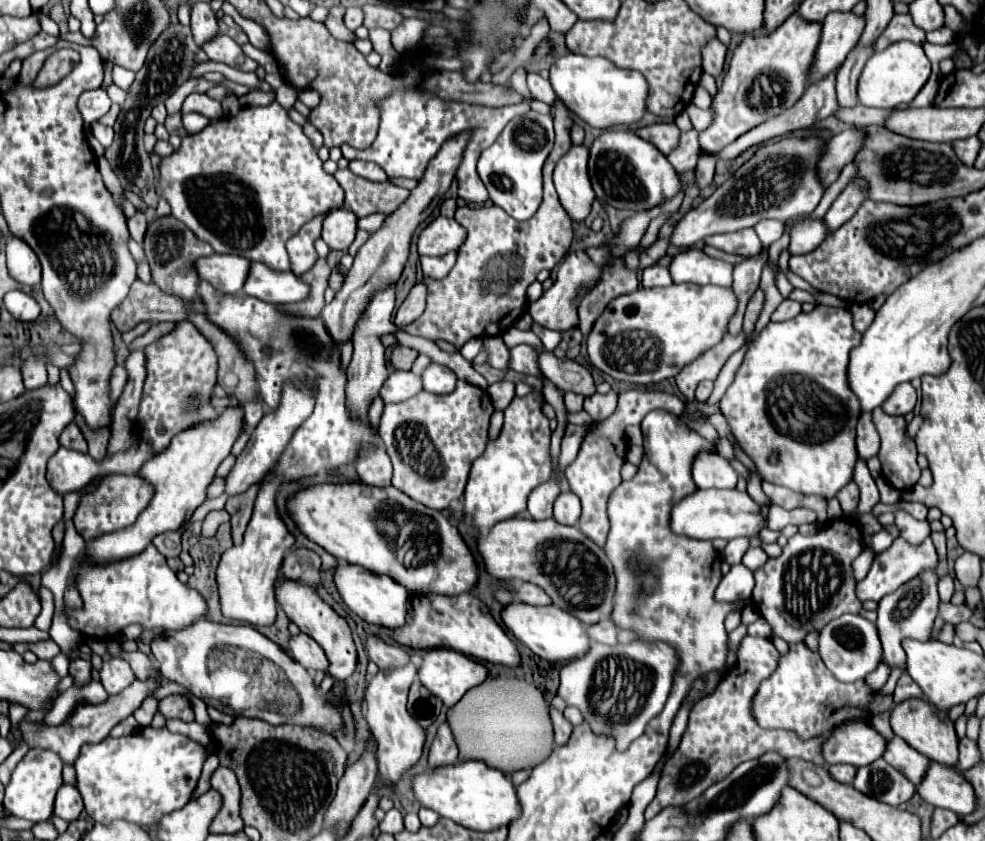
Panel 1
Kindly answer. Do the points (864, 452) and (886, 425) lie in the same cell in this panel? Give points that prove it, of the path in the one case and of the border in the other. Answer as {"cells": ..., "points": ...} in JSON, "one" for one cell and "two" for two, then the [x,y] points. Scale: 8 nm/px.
{"cells":"two","points":[[871,413],[872,422],[874,423],[875,429],[878,431],[881,440],[880,451],[878,452],[877,456]]}

